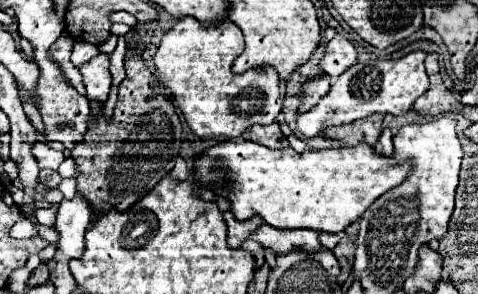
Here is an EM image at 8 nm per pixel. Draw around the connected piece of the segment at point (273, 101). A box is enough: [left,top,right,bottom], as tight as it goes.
[154,16,282,138]

